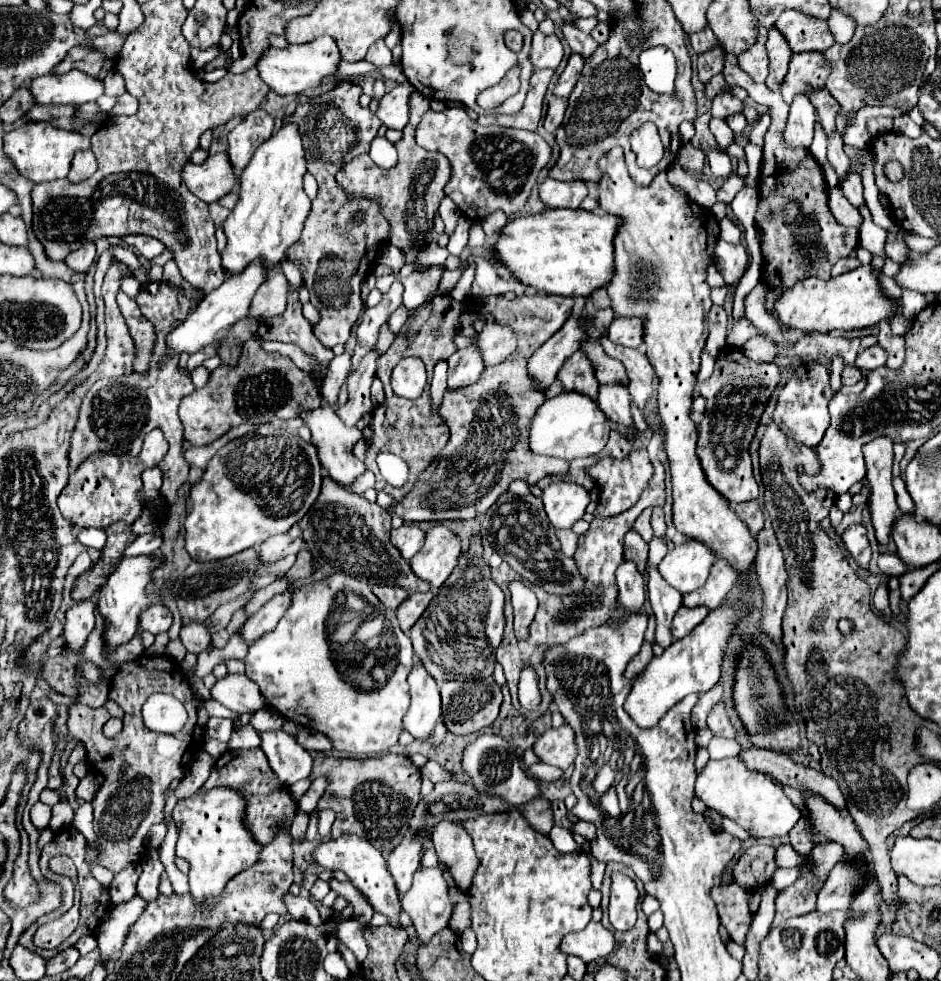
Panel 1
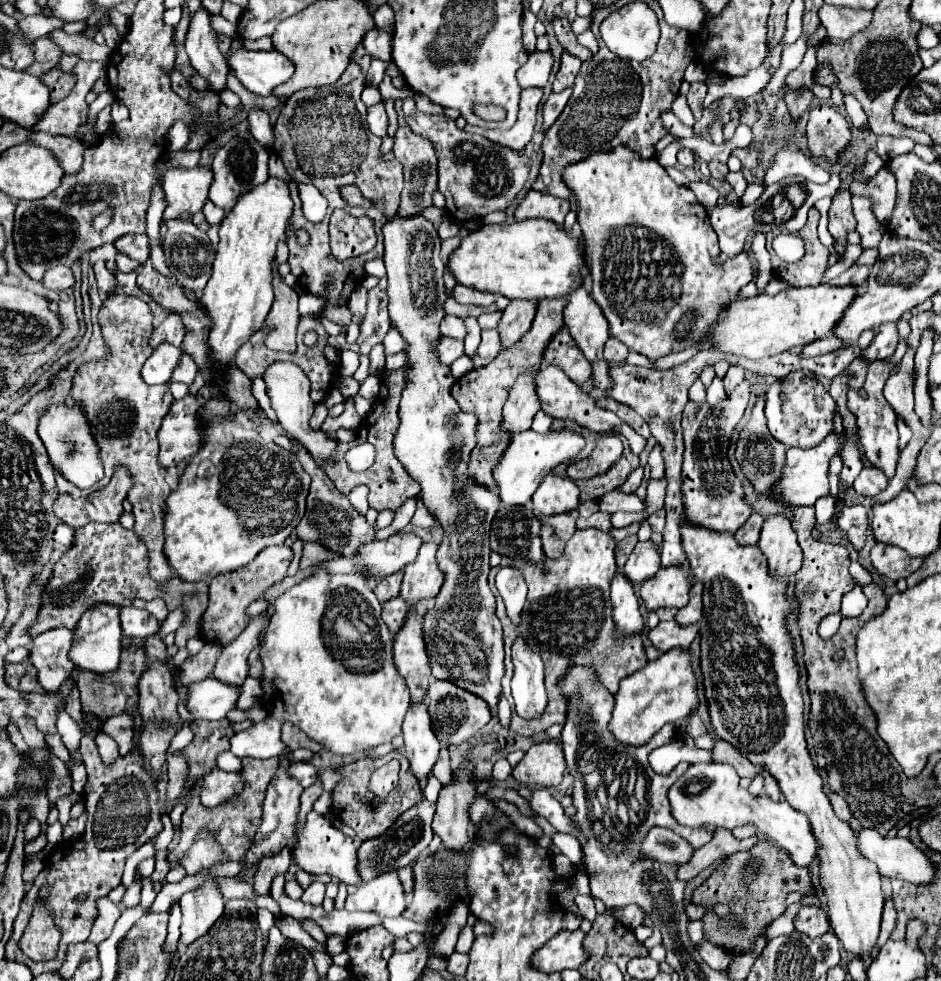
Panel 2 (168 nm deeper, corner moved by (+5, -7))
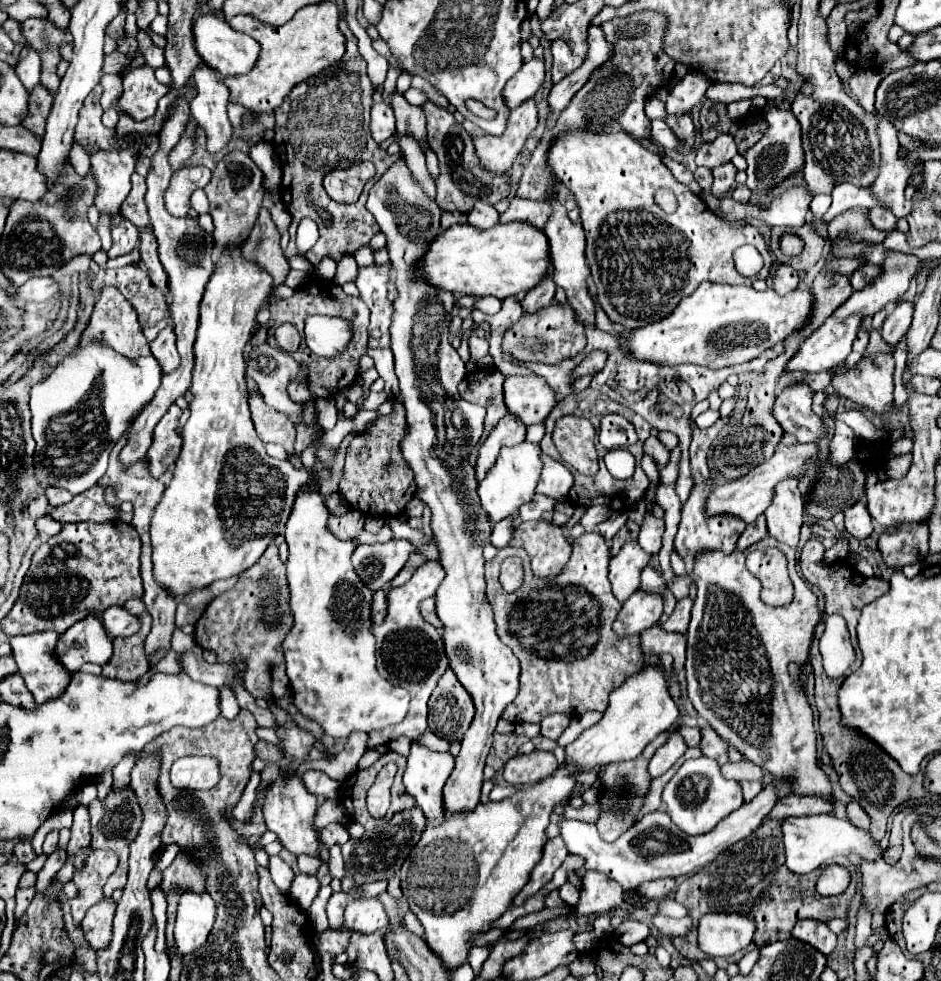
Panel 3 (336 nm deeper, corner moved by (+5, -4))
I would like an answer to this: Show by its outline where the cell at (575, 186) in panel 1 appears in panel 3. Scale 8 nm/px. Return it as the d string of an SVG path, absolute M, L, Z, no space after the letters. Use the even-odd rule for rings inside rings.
M515 196L509 204L509 208L501 214L499 222L529 222L537 228L543 228L549 220L549 212L551 210L551 204L549 202L537 202L537 200L525 200L525 198L519 198Z

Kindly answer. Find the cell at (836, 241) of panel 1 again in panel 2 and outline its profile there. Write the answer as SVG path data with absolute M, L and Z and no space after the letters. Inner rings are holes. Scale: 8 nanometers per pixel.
M811 209L811 217L807 221L807 225L801 229L801 233L797 233L803 241L805 241L805 255L801 261L789 265L783 263L775 257L775 251L769 247L769 239L767 239L767 251L771 253L771 263L773 263L773 271L777 273L779 279L789 281L793 287L805 287L805 285L819 285L823 273L827 271L827 261L829 261L829 249L821 245L819 237L817 237L817 223L819 223L819 213L815 209Z

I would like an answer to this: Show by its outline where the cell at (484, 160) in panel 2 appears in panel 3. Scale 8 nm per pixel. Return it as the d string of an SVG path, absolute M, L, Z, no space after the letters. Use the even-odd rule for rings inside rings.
M433 102L423 104L423 112L427 118L427 134L429 134L429 144L433 152L439 158L439 168L441 174L437 178L437 204L443 212L463 212L467 214L477 200L483 200L487 204L495 204L503 198L509 196L509 186L511 178L505 176L493 176L493 172L485 172L481 168L481 160L477 160L477 152L473 148L473 138L469 132L457 124L453 114L447 110L435 106Z

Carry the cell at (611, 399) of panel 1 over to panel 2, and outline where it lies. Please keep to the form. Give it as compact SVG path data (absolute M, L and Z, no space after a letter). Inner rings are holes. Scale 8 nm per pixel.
M579 285L569 295L569 301L567 301L565 309L563 309L563 319L565 319L565 325L567 325L569 333L571 333L571 337L577 343L577 347L583 351L583 355L589 359L589 363L593 367L595 385L601 391L605 391L605 387L609 387L609 365L603 359L603 345L609 339L609 327L607 327L607 319L605 319L601 307L595 303L595 299L589 295L589 291L583 285Z

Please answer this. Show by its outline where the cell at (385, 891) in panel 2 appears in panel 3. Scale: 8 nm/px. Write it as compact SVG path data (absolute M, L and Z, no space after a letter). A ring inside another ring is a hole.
M355 898L345 908L345 926L355 932L373 932L389 924L385 906L379 898Z

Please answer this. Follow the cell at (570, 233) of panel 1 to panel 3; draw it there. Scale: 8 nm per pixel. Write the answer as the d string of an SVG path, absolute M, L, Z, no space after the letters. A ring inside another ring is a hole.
M525 222L513 224L495 224L493 228L481 230L471 224L457 224L437 236L437 240L429 246L427 256L421 262L421 276L437 288L471 294L471 296L495 296L495 298L511 298L519 292L529 292L535 288L545 276L549 276L549 240L543 230L533 228Z

